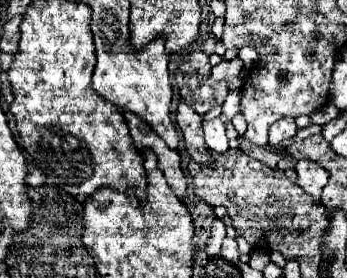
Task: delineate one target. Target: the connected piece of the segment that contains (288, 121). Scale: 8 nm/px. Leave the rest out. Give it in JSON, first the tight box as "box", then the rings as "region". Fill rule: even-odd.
{"box":[270,117,298,145],"region":[[[284,117],[284,119],[276,121],[276,123],[272,123],[272,127],[270,127],[270,145],[284,143],[286,139],[294,137],[296,131],[298,131],[298,127],[296,127],[292,117]]]}

